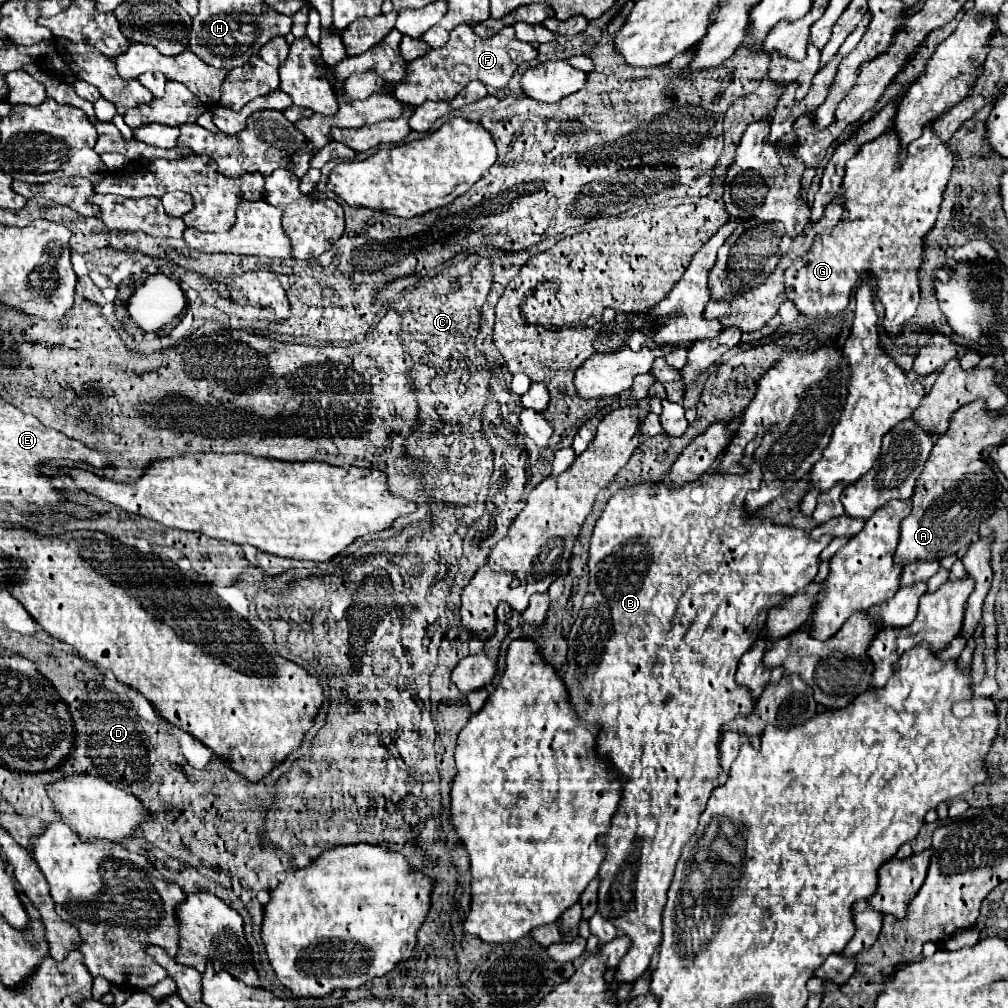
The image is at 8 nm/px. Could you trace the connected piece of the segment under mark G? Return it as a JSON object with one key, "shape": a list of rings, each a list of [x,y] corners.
{"shape":[[[926,127],[926,129],[924,129],[924,135],[908,145],[908,155],[906,155],[904,165],[898,165],[898,163],[896,163],[898,151],[900,151],[900,141],[896,139],[896,135],[886,133],[886,135],[878,137],[878,139],[874,139],[874,141],[866,143],[866,145],[860,149],[860,153],[846,163],[846,175],[844,175],[844,181],[842,181],[844,213],[842,213],[840,223],[836,225],[834,231],[824,231],[824,233],[820,233],[818,239],[816,239],[814,249],[812,249],[810,253],[802,255],[800,259],[796,259],[796,261],[786,269],[786,273],[784,273],[784,279],[786,279],[786,297],[788,297],[788,301],[792,301],[792,303],[796,305],[796,309],[798,309],[804,317],[830,317],[830,315],[842,313],[842,311],[848,307],[848,301],[850,301],[850,295],[852,295],[854,287],[858,287],[858,285],[860,285],[860,279],[864,279],[864,277],[876,279],[876,295],[878,295],[878,299],[880,299],[880,303],[884,305],[884,311],[886,311],[882,325],[884,325],[884,329],[888,331],[888,335],[890,335],[892,339],[896,339],[896,337],[900,335],[904,323],[914,317],[916,307],[918,307],[918,301],[920,301],[920,297],[918,297],[918,291],[920,291],[920,289],[918,289],[918,277],[916,277],[916,273],[918,273],[918,267],[920,267],[920,261],[922,261],[922,239],[924,239],[924,235],[932,229],[932,225],[936,223],[936,217],[938,217],[938,211],[940,211],[940,203],[942,203],[942,193],[944,193],[944,189],[946,189],[946,183],[948,183],[948,177],[950,177],[950,171],[952,171],[952,153],[950,153],[948,145],[946,145],[944,141],[940,141],[940,139],[932,133],[932,127]]]}

